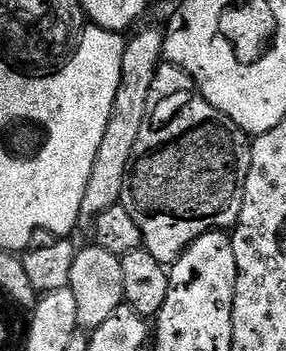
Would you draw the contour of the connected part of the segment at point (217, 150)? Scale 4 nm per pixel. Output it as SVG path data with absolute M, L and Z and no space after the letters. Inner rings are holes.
M163 63L157 69L151 95L147 99L147 119L139 139L135 139L133 160L125 174L121 204L135 219L141 232L141 244L159 263L171 267L185 254L185 248L199 235L229 231L236 226L243 211L243 195L251 167L250 134L244 133L227 115L220 113L198 91L193 80L178 65Z

